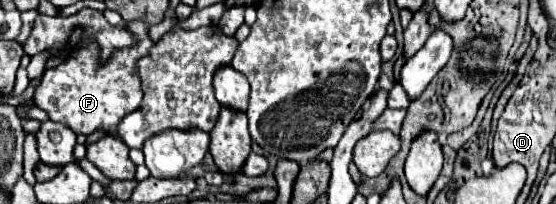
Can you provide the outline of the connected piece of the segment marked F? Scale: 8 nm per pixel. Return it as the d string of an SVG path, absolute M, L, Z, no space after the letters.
M144 21L128 23L128 29L140 37L136 43L136 49L124 49L124 53L116 53L104 69L96 69L96 53L92 49L84 49L84 53L76 53L76 57L68 57L68 61L62 61L58 67L48 69L34 93L32 103L38 105L48 113L52 121L64 123L70 127L76 135L90 135L94 131L104 129L104 133L114 135L118 129L118 123L132 111L140 107L142 93L140 93L140 81L136 81L136 61L144 55L148 55L148 49L154 45L148 41L148 25Z

